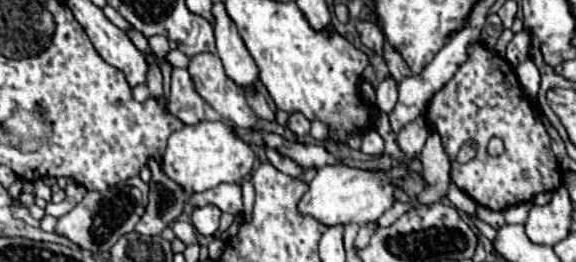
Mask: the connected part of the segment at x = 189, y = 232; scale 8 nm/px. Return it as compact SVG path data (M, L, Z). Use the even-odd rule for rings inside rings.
M173 223L171 229L175 231L177 239L181 239L185 245L199 243L199 241L197 241L197 233L195 233L195 227L193 227L191 223Z

